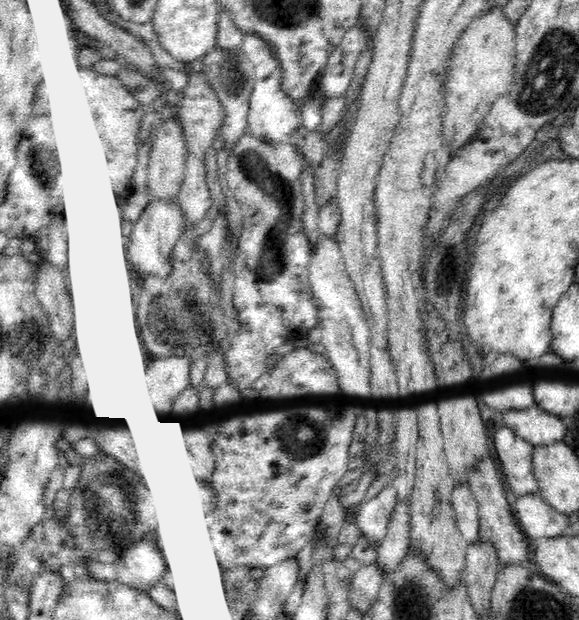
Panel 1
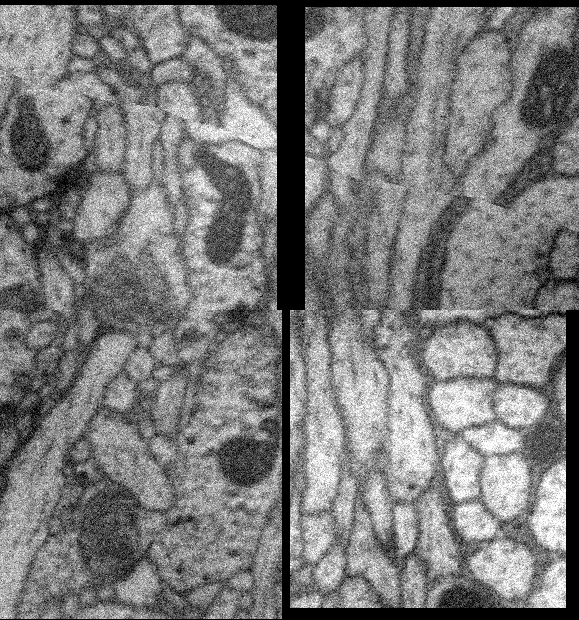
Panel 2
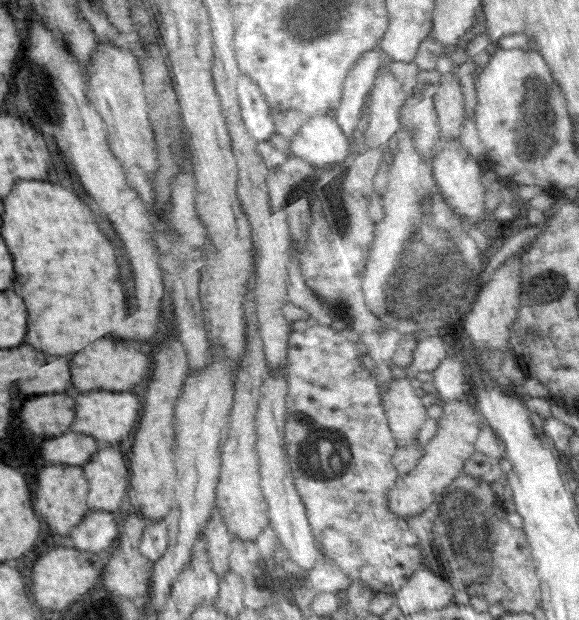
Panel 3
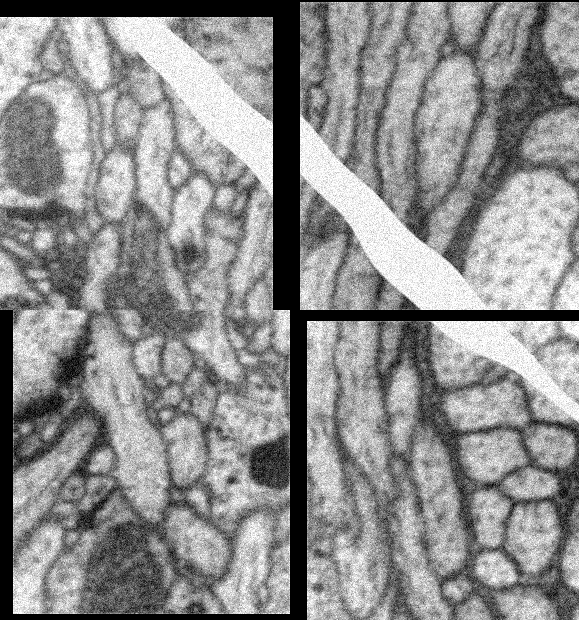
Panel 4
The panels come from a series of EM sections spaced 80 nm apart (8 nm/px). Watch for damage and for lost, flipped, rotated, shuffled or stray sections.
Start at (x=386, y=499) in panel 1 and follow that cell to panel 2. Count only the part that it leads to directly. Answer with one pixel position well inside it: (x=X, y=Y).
(x=317, y=532)

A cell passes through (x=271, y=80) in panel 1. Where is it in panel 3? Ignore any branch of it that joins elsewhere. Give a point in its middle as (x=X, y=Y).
(x=320, y=142)

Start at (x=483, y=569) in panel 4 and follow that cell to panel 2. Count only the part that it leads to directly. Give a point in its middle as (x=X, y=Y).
(x=470, y=522)

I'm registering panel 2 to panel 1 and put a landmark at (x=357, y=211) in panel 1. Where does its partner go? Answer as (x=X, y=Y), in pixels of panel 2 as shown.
(x=340, y=205)

